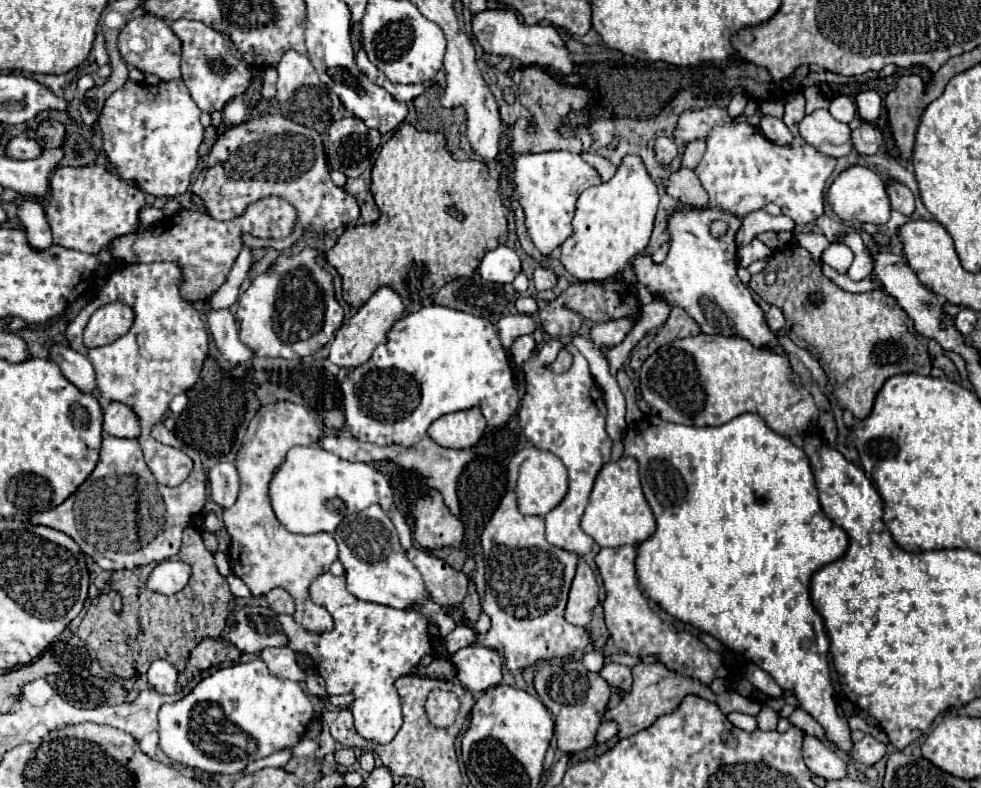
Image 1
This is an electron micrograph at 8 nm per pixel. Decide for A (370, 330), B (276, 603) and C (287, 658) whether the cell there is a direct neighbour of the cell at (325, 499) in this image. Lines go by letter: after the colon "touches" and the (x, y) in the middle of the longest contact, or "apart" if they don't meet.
A: apart
B: apart
C: apart

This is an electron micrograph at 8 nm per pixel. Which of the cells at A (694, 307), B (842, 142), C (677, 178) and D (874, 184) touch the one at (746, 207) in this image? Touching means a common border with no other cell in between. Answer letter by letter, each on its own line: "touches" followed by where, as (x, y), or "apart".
A: touches (725, 210)
B: touches (814, 148)
C: touches (703, 187)
D: touches (824, 201)

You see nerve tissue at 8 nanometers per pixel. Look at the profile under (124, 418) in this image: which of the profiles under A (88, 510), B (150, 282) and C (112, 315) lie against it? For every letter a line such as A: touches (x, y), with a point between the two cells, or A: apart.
A: touches (120, 437)
B: touches (133, 411)
C: apart

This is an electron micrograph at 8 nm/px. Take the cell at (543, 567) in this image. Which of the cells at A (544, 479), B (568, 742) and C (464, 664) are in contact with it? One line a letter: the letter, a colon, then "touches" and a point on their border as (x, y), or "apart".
A: touches (517, 506)
B: touches (552, 660)
C: touches (493, 649)

